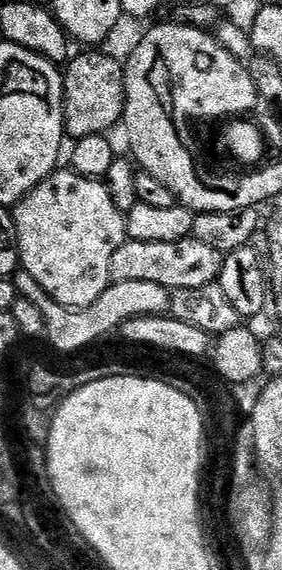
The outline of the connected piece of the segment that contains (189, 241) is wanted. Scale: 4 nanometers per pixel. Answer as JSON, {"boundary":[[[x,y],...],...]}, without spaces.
{"boundary":[[[183,238],[177,242],[163,242],[162,240],[126,240],[114,252],[112,261],[112,277],[117,282],[126,280],[150,280],[150,284],[162,284],[168,291],[182,288],[202,288],[206,284],[217,281],[224,267],[225,255],[218,252],[218,248],[210,248],[202,244],[197,238]]]}

